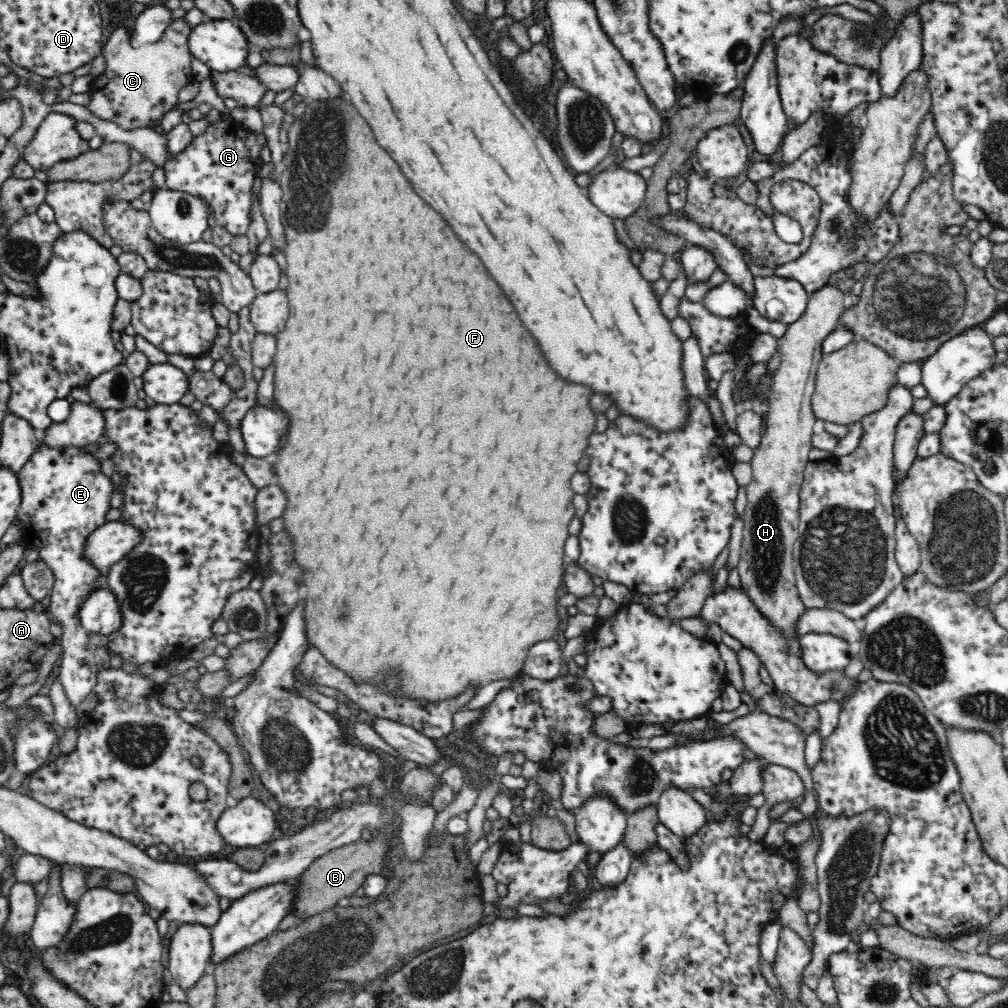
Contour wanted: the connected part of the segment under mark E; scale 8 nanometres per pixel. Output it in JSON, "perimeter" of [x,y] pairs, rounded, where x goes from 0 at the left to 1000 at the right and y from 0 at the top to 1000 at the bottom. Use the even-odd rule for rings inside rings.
{"perimeter":[[[40,441],[32,450],[17,472],[22,486],[17,516],[23,522],[24,538],[37,543],[40,555],[54,566],[55,578],[52,582],[50,600],[46,605],[51,613],[63,622],[62,656],[58,677],[62,680],[65,692],[73,706],[92,687],[96,678],[95,655],[85,644],[90,630],[79,619],[78,603],[91,585],[99,566],[87,561],[82,552],[83,538],[92,526],[99,524],[103,512],[109,506],[109,492],[113,480],[99,467],[99,459],[82,444],[53,446]]]}

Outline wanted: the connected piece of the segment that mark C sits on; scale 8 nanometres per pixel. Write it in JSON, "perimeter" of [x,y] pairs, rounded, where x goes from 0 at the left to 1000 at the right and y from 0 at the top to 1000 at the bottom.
{"perimeter":[[[183,19],[175,20],[167,25],[157,42],[138,47],[129,44],[128,29],[116,28],[110,32],[100,49],[104,69],[91,80],[85,91],[89,94],[88,101],[81,106],[97,118],[109,120],[126,130],[159,124],[163,113],[178,103],[178,91],[191,79],[191,56],[187,48],[188,31]]]}

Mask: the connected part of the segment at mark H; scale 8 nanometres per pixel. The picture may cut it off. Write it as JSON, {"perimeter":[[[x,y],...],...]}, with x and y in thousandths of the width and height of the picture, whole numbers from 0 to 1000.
{"perimeter":[[[819,282],[803,292],[798,312],[786,321],[781,322],[778,333],[773,339],[772,351],[774,362],[767,371],[764,391],[763,406],[760,423],[756,433],[754,443],[748,448],[745,463],[747,476],[741,483],[741,501],[737,512],[737,536],[734,546],[734,558],[731,565],[734,571],[735,583],[742,594],[748,598],[748,603],[766,618],[768,624],[774,626],[774,630],[782,635],[791,634],[796,631],[791,625],[791,617],[799,608],[800,600],[794,593],[789,580],[789,565],[787,563],[787,544],[793,534],[793,506],[794,488],[798,482],[798,465],[803,458],[803,450],[807,445],[805,438],[807,423],[811,416],[806,408],[805,393],[809,388],[809,377],[812,362],[814,360],[815,340],[833,323],[832,317],[836,310],[841,306],[841,292],[835,290],[830,282]]]}

